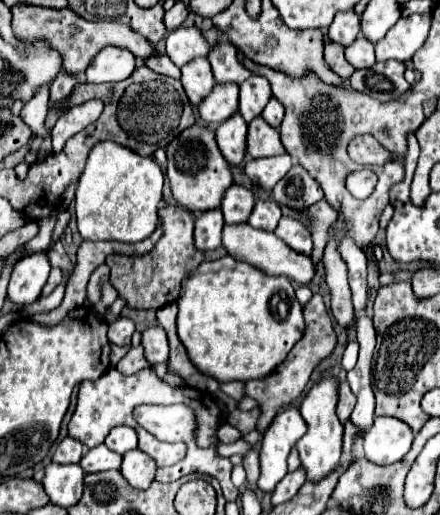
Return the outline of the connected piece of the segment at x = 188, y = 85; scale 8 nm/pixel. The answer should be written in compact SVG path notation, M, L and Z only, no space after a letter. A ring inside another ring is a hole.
M199 57L199 59L193 59L191 63L183 65L181 67L181 83L185 87L185 93L191 101L191 105L197 107L201 103L201 99L205 99L215 85L207 57Z

